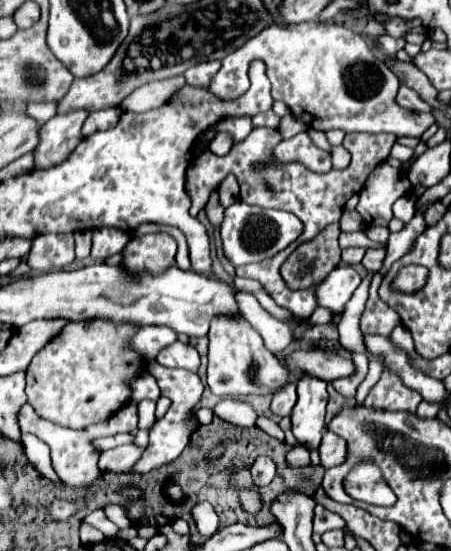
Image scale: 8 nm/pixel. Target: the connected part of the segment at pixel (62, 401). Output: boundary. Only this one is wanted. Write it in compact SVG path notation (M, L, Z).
M103 319L67 323L27 367L25 391L29 405L43 419L71 429L83 429L115 415L129 399L127 383L145 367L145 361L127 349L127 341L137 329L135 325L115 325Z

